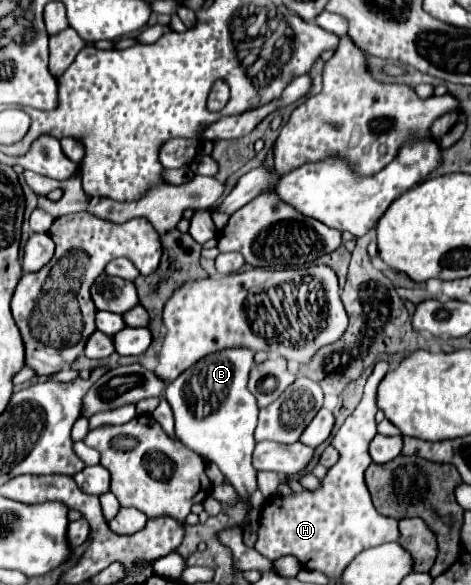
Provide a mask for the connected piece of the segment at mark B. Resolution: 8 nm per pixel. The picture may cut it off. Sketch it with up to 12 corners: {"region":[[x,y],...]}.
{"region":[[218,350],[166,386],[176,438],[246,502],[254,350]]}

